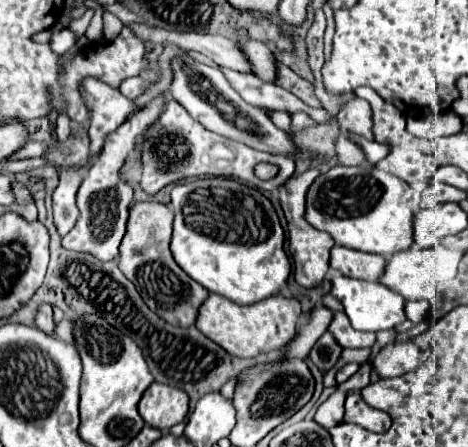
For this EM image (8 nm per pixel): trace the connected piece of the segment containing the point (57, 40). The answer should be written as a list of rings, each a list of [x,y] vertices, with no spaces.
[[[56,22],[52,28],[50,28],[50,48],[54,50],[55,53],[64,53],[67,49],[70,49],[70,45],[74,45],[77,41],[77,37],[62,26],[62,22]]]

